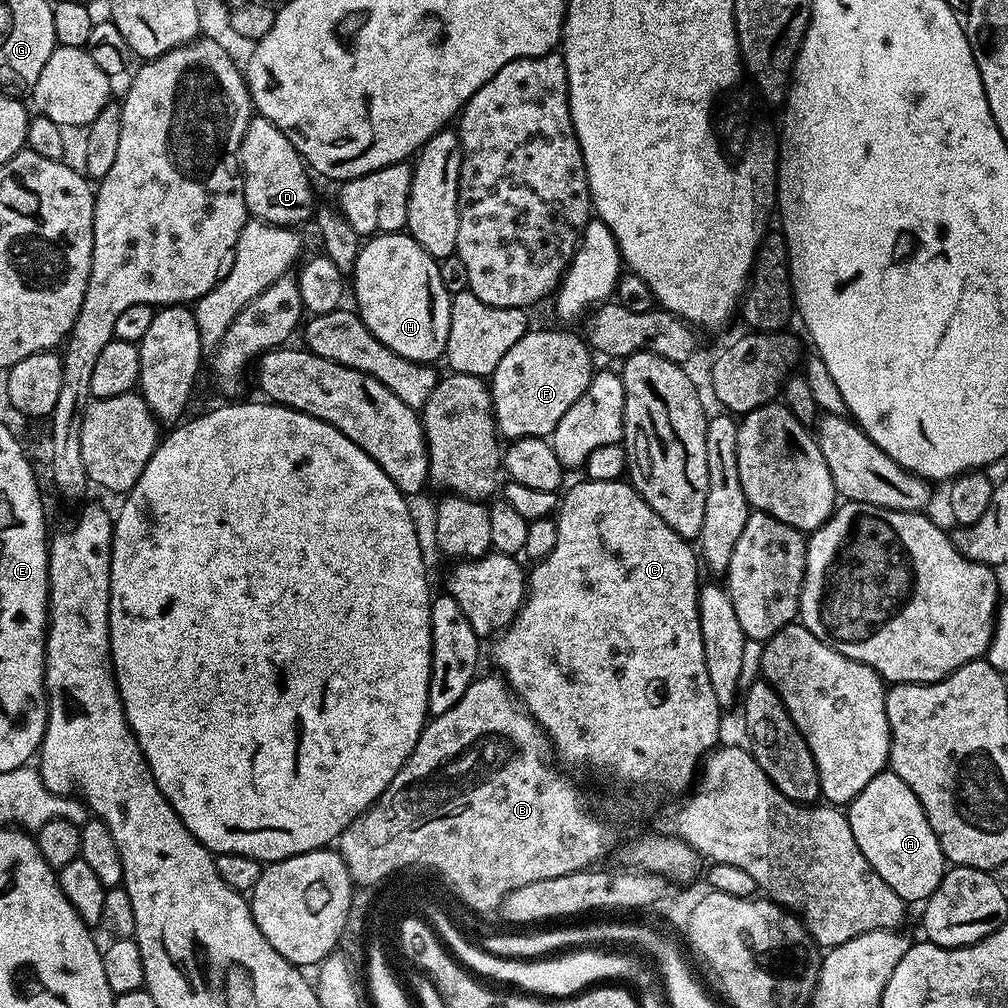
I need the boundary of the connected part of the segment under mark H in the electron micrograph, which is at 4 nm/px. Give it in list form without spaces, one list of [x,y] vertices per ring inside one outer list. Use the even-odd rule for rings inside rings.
[[[382,232],[365,239],[350,275],[350,292],[356,295],[354,308],[360,321],[394,354],[415,364],[432,364],[445,355],[452,297],[442,286],[439,263],[411,234]]]

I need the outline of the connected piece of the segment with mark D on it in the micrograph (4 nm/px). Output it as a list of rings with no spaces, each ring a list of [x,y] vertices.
[[[253,115],[240,143],[239,162],[244,174],[246,206],[255,219],[280,224],[284,228],[301,226],[313,219],[318,204],[312,193],[313,177],[290,138],[286,138],[286,134],[282,134],[282,130],[278,130],[278,126],[271,124],[265,116]]]

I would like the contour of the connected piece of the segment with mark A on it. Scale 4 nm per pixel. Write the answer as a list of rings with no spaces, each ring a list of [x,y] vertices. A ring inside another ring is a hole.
[[[885,770],[870,778],[866,790],[847,805],[846,815],[858,850],[866,854],[866,862],[870,862],[878,878],[905,902],[927,900],[944,877],[946,861],[914,790],[896,772]]]

